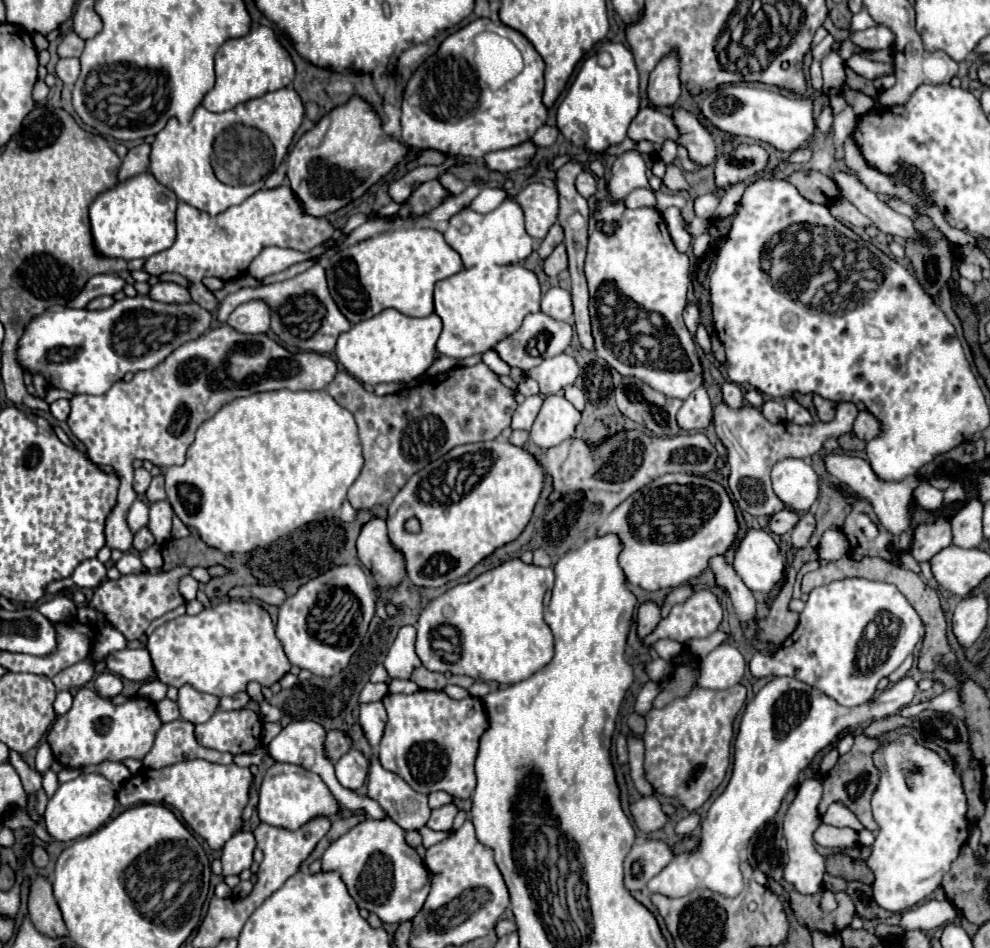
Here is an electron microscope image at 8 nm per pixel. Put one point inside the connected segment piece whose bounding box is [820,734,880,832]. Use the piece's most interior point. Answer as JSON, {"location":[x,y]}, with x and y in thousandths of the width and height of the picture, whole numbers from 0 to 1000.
{"location":[861,824]}

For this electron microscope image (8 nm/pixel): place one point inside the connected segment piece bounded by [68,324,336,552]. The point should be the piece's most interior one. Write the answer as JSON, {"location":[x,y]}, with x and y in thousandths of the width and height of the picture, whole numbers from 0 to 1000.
{"location":[155,440]}

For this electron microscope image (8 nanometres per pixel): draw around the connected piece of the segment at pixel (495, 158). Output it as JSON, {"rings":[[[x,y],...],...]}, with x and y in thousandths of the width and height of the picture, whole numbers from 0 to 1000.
{"rings":[[[531,148],[513,158],[501,158],[501,160],[491,162],[491,175],[495,179],[503,179],[503,181],[511,184],[511,181],[533,175],[537,171],[539,162],[541,162],[541,154],[537,152],[537,148]]]}

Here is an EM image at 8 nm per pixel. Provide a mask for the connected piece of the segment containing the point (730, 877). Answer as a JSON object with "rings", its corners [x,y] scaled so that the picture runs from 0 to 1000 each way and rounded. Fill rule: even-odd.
{"rings":[[[915,713],[873,745],[853,747],[808,717],[778,717],[752,749],[747,772],[740,786],[739,819],[733,833],[719,846],[713,863],[709,865],[705,897],[683,903],[665,924],[655,930],[655,939],[669,945],[687,947],[703,937],[715,937],[719,941],[727,941],[729,945],[743,947],[752,939],[747,892],[756,890],[764,876],[786,857],[792,840],[804,827],[808,814],[820,804],[824,793],[834,789],[859,766],[871,766],[873,762],[907,753],[913,745],[921,743],[927,730],[927,722]]]}

